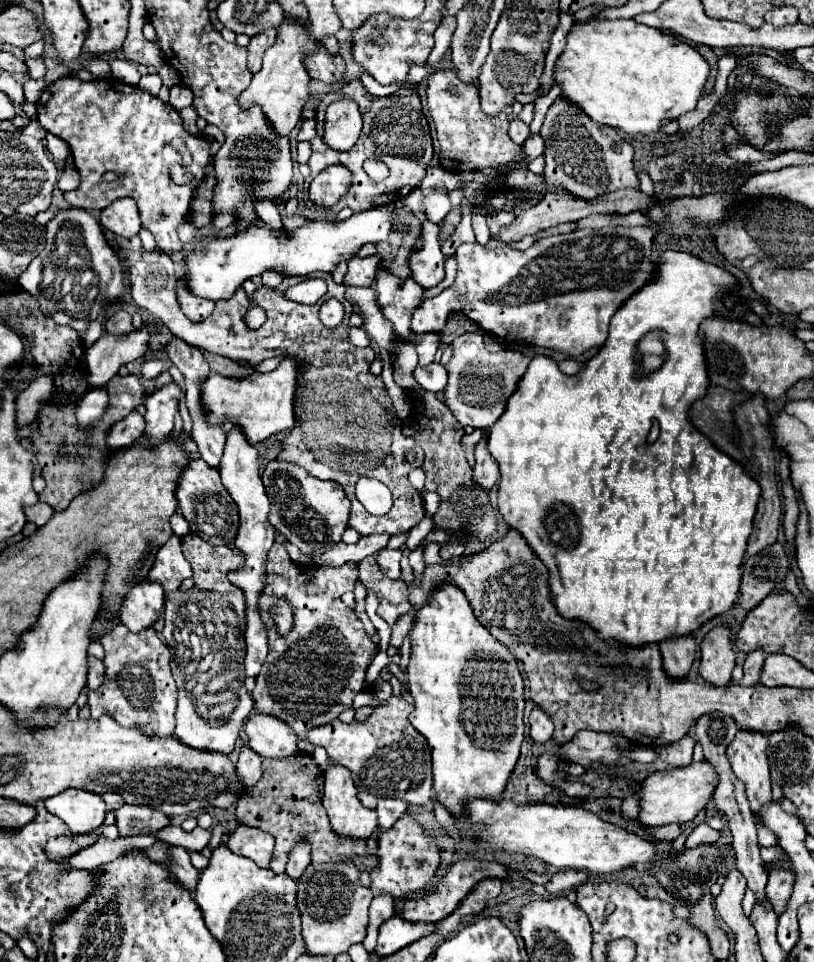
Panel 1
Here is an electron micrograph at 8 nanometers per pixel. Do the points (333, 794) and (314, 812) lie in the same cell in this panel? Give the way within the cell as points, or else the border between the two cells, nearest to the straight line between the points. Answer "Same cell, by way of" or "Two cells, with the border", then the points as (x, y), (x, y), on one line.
Two cells, with the border (323, 771), (322, 805), (325, 807), (331, 828), (333, 828), (334, 833), (337, 833), (338, 837), (367, 840)

